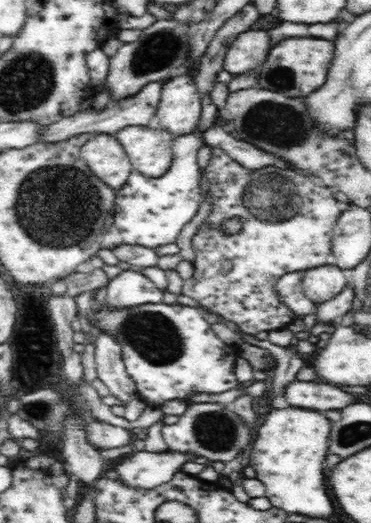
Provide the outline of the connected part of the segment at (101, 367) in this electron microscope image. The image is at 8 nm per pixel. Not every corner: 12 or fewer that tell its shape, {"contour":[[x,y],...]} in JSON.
{"contour":[[100,333],[94,345],[97,378],[120,400],[136,385],[122,349]]}

